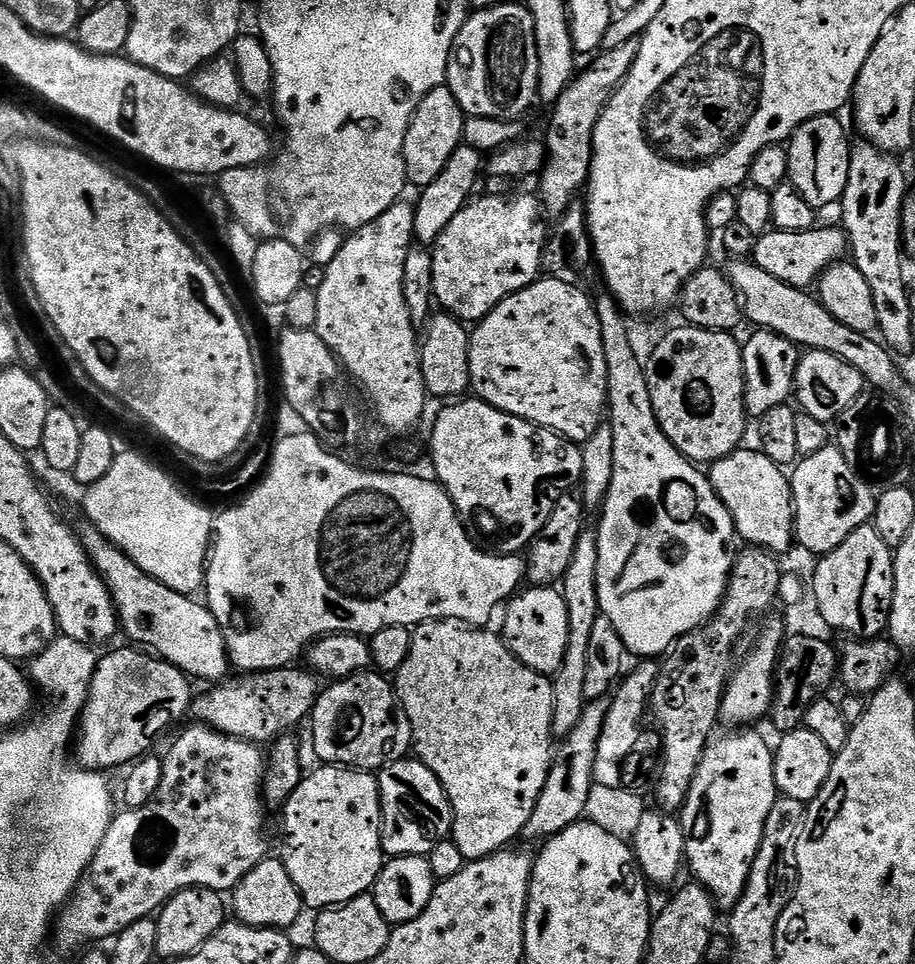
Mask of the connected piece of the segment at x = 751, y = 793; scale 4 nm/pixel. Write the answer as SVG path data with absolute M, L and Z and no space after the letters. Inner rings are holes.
M732 730L729 731L729 736L717 735L709 743L682 809L682 827L687 837L684 841L687 867L692 867L692 872L696 875L693 876L695 883L708 890L716 902L717 909L720 910L735 908L744 891L748 889L750 870L762 846L766 820L770 818L770 810L774 810L778 799L774 778L776 757L773 745L768 745L758 733L752 731L756 730Z

